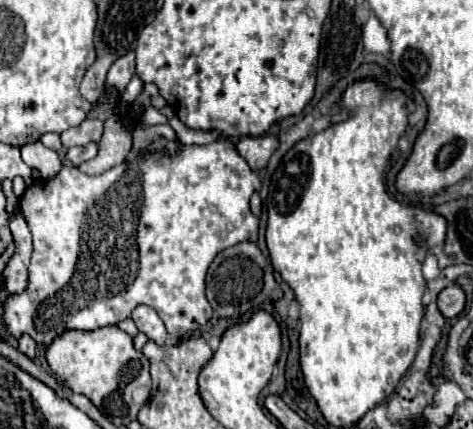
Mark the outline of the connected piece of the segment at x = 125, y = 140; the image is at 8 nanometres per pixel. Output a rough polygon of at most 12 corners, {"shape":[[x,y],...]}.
{"shape":[[115,115],[105,121],[99,155],[78,168],[87,175],[123,163],[129,131]]}

